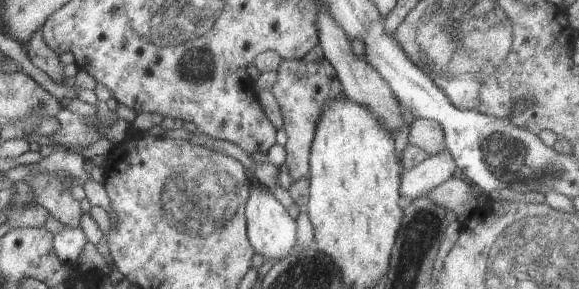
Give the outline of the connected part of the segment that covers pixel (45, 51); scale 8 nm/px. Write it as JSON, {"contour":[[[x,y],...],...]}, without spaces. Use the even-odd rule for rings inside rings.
{"contour":[[[41,29],[37,30],[27,40],[23,48],[26,49],[29,59],[35,67],[45,72],[53,82],[63,85],[65,78],[65,74],[63,73],[64,65],[57,54],[53,53],[53,50],[45,43]]]}

